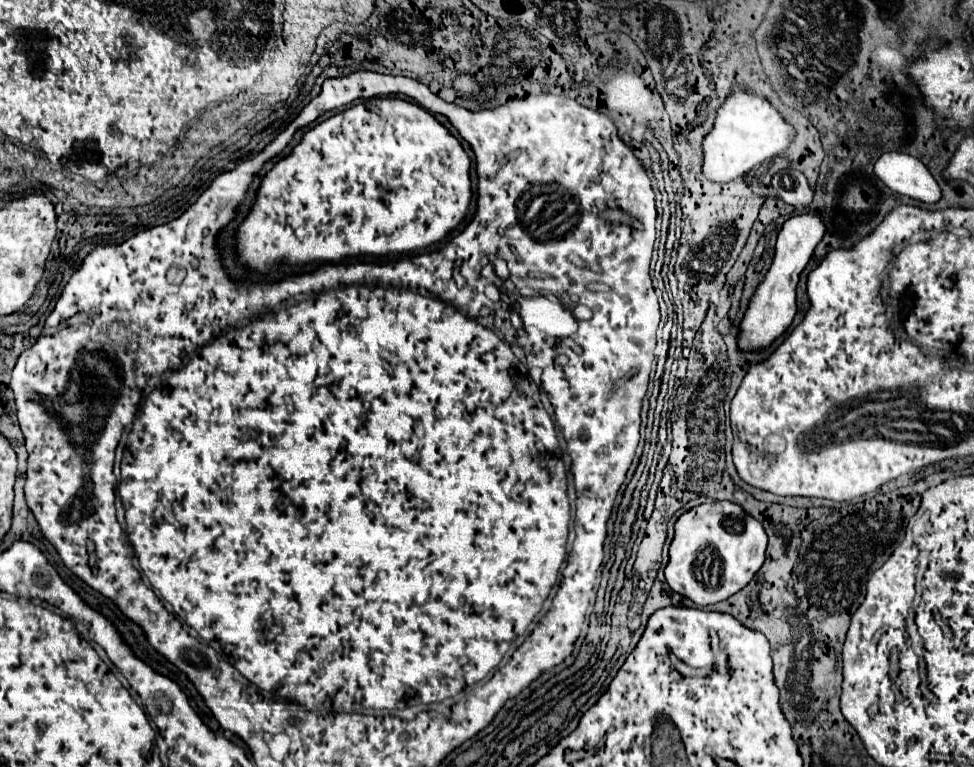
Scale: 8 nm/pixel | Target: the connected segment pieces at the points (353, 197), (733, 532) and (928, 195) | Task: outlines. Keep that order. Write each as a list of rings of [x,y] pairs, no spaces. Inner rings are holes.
[[[400,98],[360,102],[308,130],[292,154],[264,176],[256,204],[238,230],[238,260],[266,274],[280,262],[300,266],[316,260],[340,262],[346,256],[390,256],[426,248],[462,222],[472,200],[468,170],[470,158],[460,140],[422,106]]]
[[[712,502],[692,508],[682,514],[676,522],[676,536],[670,546],[670,562],[666,566],[666,582],[680,596],[692,600],[698,606],[712,606],[716,602],[728,600],[732,594],[740,592],[762,568],[766,558],[766,532],[758,520],[746,516],[746,512],[732,502]]]
[[[902,152],[882,154],[874,166],[874,174],[894,192],[924,204],[936,204],[942,190],[928,168],[914,156]]]

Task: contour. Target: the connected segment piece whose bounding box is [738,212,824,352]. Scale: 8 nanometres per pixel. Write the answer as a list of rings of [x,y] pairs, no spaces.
[[[806,212],[800,216],[792,216],[788,222],[784,222],[784,226],[778,234],[772,266],[764,274],[762,282],[756,286],[756,290],[750,298],[750,304],[744,312],[744,318],[740,322],[740,332],[738,332],[738,350],[740,352],[766,350],[792,324],[792,318],[796,314],[798,276],[806,268],[816,244],[822,240],[822,236],[824,236],[824,224],[822,224],[820,212]]]

